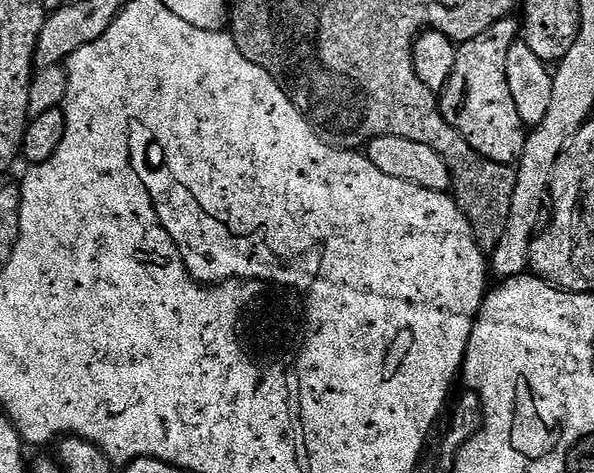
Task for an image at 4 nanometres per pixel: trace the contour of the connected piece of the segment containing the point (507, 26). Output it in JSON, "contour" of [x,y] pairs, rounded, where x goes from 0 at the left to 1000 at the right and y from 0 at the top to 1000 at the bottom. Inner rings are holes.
{"contour":[[[857,34],[838,42],[838,51],[825,51],[811,76],[798,76],[798,85],[773,91],[764,127],[764,152],[758,152],[758,169],[739,201],[741,235],[751,245],[751,262],[764,271],[818,338],[832,338],[838,347],[862,351],[874,345],[882,307],[889,294],[886,264],[872,245],[872,228],[859,199],[859,184],[852,165],[852,118],[857,116],[860,95],[872,87],[879,55],[867,36]]]}

